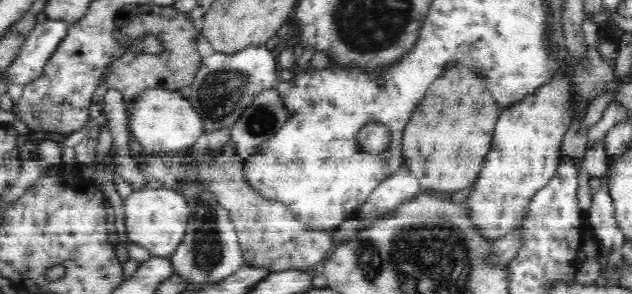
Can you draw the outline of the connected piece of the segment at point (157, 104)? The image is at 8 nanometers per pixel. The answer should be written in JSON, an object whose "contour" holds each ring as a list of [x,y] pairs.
{"contour":[[[151,88],[138,95],[127,109],[131,135],[141,145],[144,155],[185,155],[201,135],[207,133],[205,118],[195,112],[190,101],[178,91]]]}

